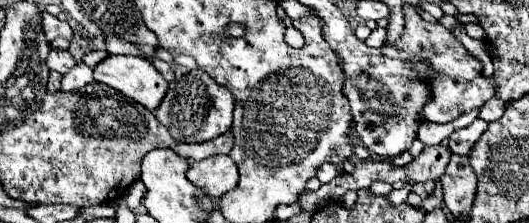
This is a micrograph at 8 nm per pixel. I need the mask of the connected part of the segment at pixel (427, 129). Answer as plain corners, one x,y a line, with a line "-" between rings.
474,109
474,111
466,113
466,115
462,115
460,119
456,119
456,121
452,121
452,123
448,123
446,127
438,127
438,125
434,125
434,123
422,121
420,131
418,131
418,139
420,139
424,145
440,145
440,141
442,141
442,139
450,137
450,133
454,133
456,129
470,125
476,117
478,117
478,109

